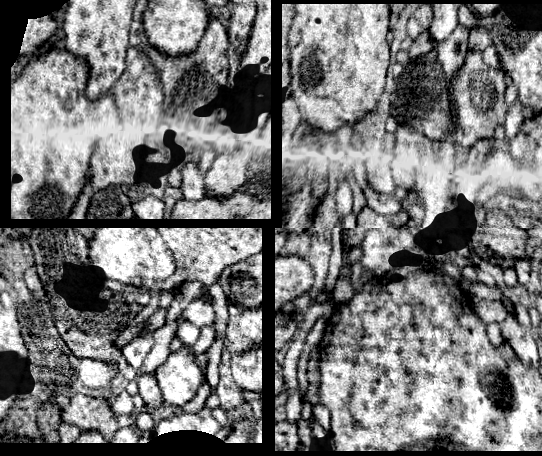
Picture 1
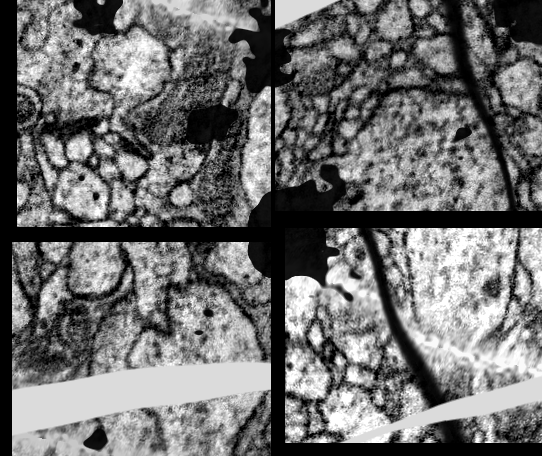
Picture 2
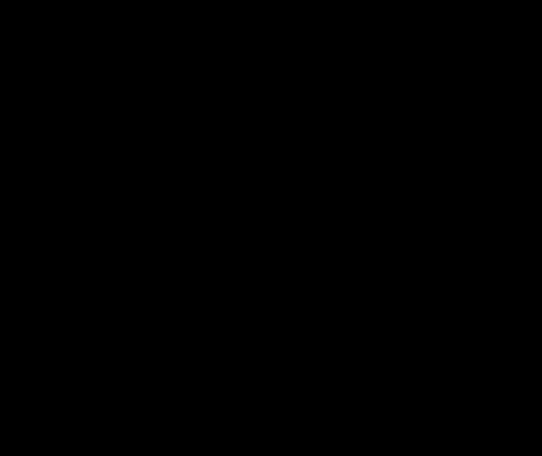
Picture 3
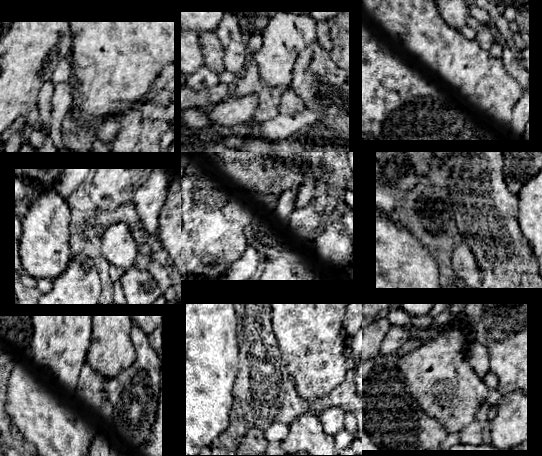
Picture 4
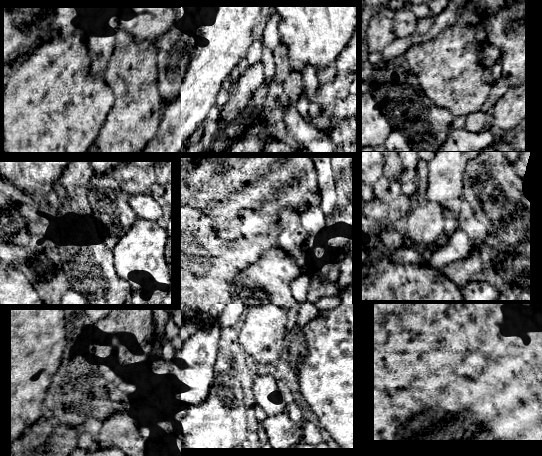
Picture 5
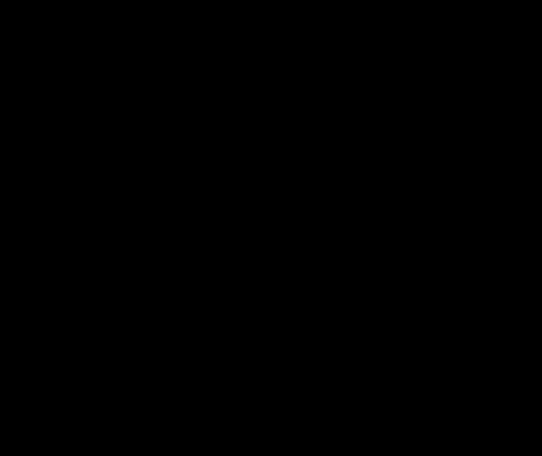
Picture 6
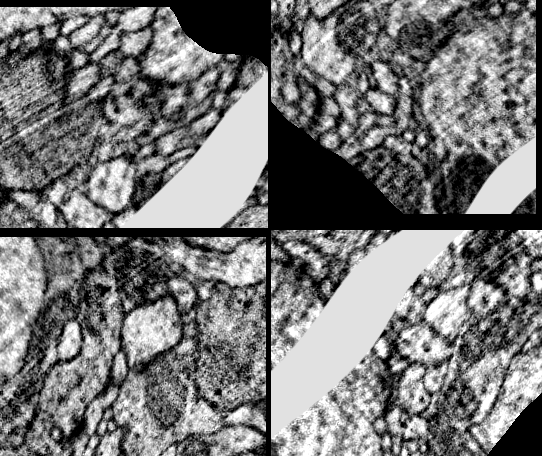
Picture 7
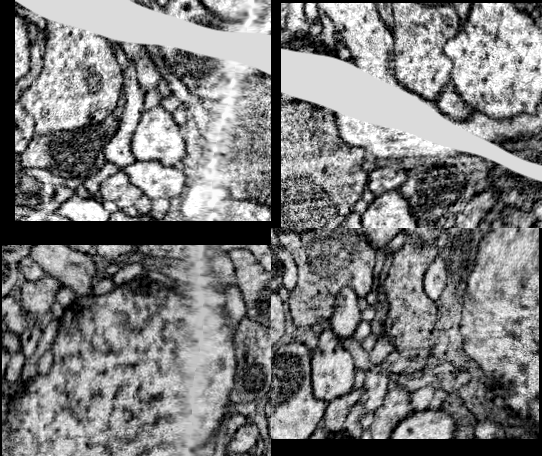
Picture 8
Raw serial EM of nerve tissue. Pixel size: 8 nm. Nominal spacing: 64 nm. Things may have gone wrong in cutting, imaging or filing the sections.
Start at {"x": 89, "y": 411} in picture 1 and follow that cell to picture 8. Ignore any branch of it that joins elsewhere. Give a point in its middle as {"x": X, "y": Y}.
{"x": 394, "y": 411}

